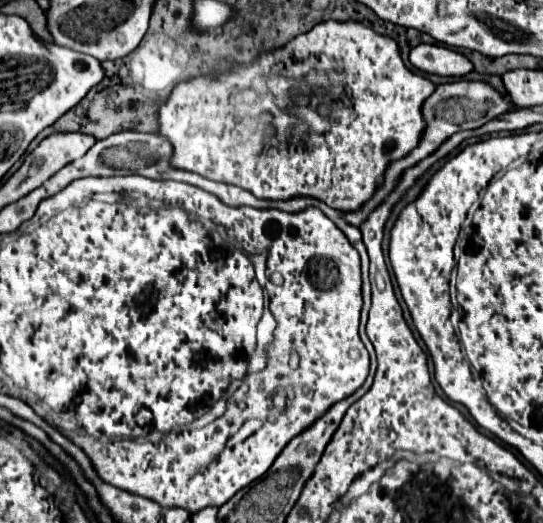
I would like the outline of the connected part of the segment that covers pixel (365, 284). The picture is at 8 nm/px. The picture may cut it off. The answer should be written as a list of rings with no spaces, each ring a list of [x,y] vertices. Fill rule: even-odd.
[[[358,250],[362,256],[362,298],[364,298],[364,308],[362,308],[362,318],[368,316],[370,308],[370,282],[368,282],[368,254],[366,250]]]

